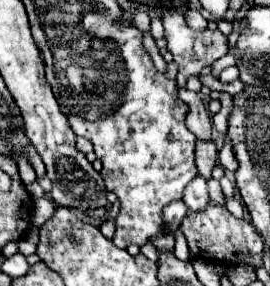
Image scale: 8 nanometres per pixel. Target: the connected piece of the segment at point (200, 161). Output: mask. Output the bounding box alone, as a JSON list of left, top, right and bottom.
[195,140,217,180]

